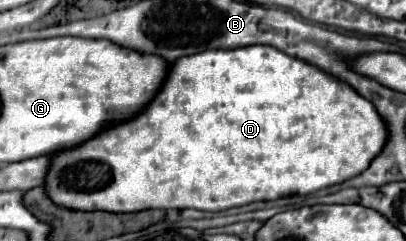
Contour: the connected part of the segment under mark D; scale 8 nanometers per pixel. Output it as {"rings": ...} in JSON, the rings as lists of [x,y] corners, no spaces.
{"rings":[[[269,45],[215,49],[215,51],[181,57],[181,61],[173,63],[167,75],[167,81],[161,87],[161,93],[157,93],[157,97],[147,105],[147,109],[141,115],[133,117],[133,121],[109,127],[75,149],[51,155],[53,165],[49,169],[45,189],[53,199],[53,203],[67,209],[81,209],[81,211],[99,209],[99,211],[111,211],[111,213],[133,213],[143,209],[187,209],[187,207],[203,209],[203,211],[223,211],[223,209],[247,205],[253,201],[275,201],[279,197],[289,197],[289,195],[309,195],[319,189],[339,185],[349,177],[357,177],[359,173],[363,173],[371,165],[373,157],[377,157],[377,153],[385,149],[387,141],[389,141],[389,129],[383,117],[377,113],[375,105],[365,97],[361,97],[357,91],[353,91],[353,87],[349,87],[345,81],[329,73],[323,73],[323,69],[317,69],[307,61],[293,59],[287,53],[281,53],[279,49],[273,49]]]}

